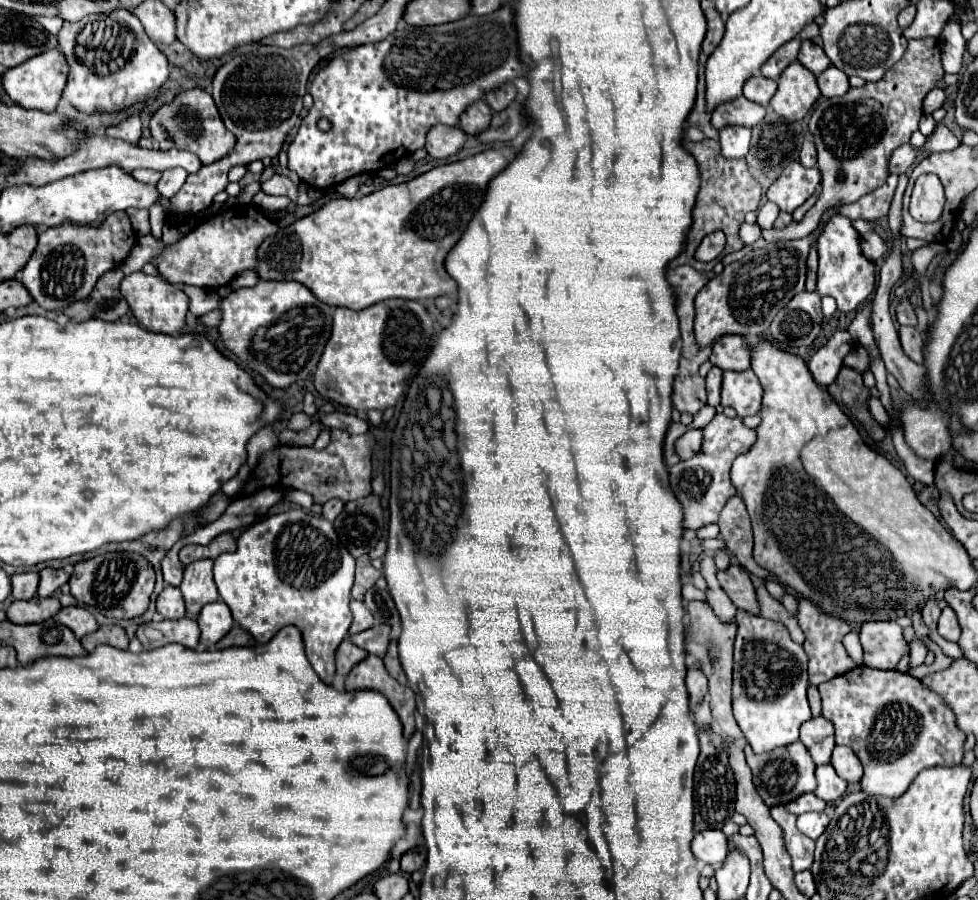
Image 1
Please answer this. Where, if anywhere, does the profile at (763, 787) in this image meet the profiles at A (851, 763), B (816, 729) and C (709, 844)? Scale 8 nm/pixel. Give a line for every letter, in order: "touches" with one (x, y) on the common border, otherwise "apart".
A: apart
B: touches (808, 752)
C: apart

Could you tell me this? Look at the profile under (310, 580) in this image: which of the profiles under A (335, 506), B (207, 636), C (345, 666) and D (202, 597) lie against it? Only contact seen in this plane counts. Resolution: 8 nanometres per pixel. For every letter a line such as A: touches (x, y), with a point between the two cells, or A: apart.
A: touches (325, 518)
B: touches (229, 609)
C: touches (335, 656)
D: touches (214, 580)

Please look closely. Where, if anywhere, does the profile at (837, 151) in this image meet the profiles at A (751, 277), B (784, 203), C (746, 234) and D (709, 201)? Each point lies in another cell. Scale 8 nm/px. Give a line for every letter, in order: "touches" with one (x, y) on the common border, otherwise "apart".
A: touches (772, 241)
B: touches (820, 175)
C: touches (755, 240)
D: touches (731, 252)

